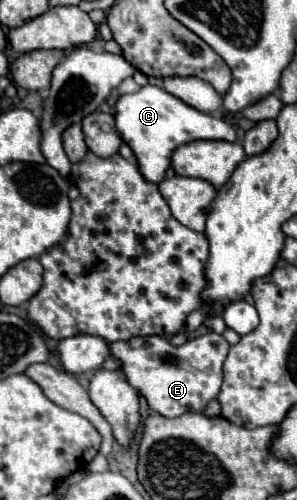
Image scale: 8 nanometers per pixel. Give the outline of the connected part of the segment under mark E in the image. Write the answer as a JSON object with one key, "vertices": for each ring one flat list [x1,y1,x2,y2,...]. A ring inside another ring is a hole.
{"vertices":[[207,332,183,346,173,346,165,336,133,336,109,344,111,358,121,362,127,382,147,400,149,408,165,418,177,418,187,412,203,412,221,388,221,366,229,344,221,334]]}

